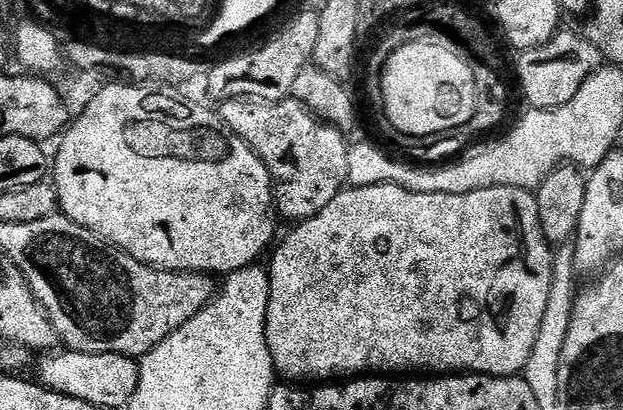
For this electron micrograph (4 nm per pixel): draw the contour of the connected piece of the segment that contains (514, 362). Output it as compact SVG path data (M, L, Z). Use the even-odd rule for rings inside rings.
M390 184L344 188L317 212L317 216L307 218L291 229L295 230L284 236L283 243L281 238L270 255L271 291L265 324L271 359L276 371L287 377L284 379L295 384L323 384L352 376L407 376L410 370L424 370L422 373L427 376L455 376L460 372L487 374L490 378L522 375L533 352L533 344L537 344L537 332L541 332L545 304L549 304L553 253L552 243L541 232L537 200L531 190L494 186L464 194L418 194Z

